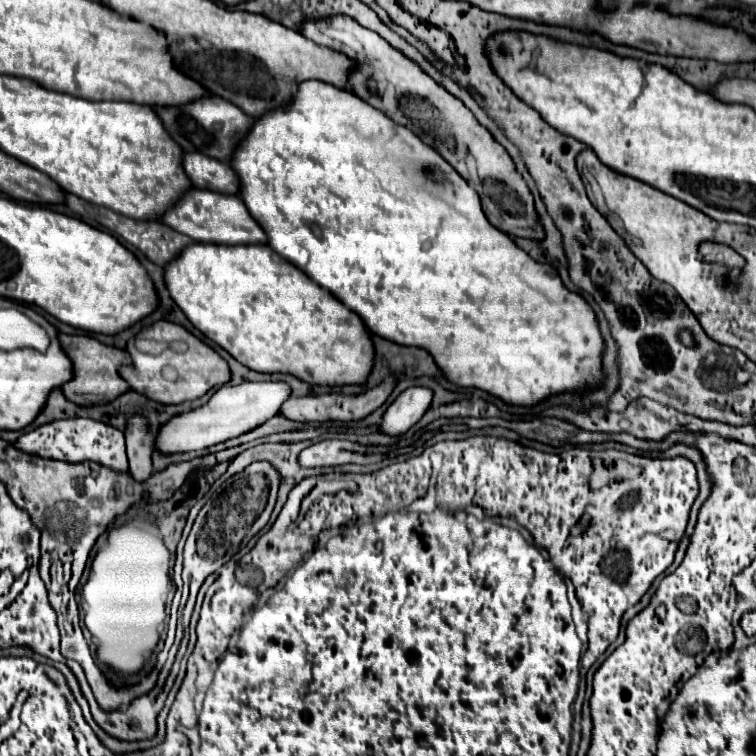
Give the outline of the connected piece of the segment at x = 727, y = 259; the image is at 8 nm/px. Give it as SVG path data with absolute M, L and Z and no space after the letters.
M704 242L698 250L700 250L700 256L708 262L724 262L730 268L744 268L744 258L728 246L722 246L716 242Z

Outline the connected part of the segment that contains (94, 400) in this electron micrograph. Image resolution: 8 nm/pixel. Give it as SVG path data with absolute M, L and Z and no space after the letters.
M58 334L60 346L66 352L66 356L72 362L74 376L62 384L62 392L66 400L78 404L78 406L92 406L102 402L112 402L116 396L128 390L128 384L118 376L120 356L126 356L124 350L118 350L114 346L106 346L90 336L70 336L70 334Z

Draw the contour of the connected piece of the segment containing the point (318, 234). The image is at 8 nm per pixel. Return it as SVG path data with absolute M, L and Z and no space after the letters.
M318 80L302 82L288 104L266 110L264 116L260 116L240 138L232 152L230 168L238 176L238 196L246 204L250 216L262 226L268 236L268 246L278 256L300 268L308 278L334 294L346 308L356 312L374 334L396 344L426 348L454 384L486 390L510 404L532 406L550 394L588 390L602 380L600 352L604 342L598 330L596 314L586 300L566 290L554 268L548 268L548 264L536 264L530 256L526 256L524 250L514 246L508 234L488 224L476 190L432 146L424 144L412 130L392 122L388 116L384 116L384 112L364 104L356 94Z

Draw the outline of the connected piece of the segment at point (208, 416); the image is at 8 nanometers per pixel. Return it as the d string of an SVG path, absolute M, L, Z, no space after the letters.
M268 380L268 382L242 382L238 386L220 386L214 396L200 408L190 410L172 418L168 424L160 428L156 436L156 448L172 454L172 452L190 452L204 450L214 444L220 444L228 438L236 438L244 432L250 432L276 416L282 404L290 398L292 388L284 380Z

